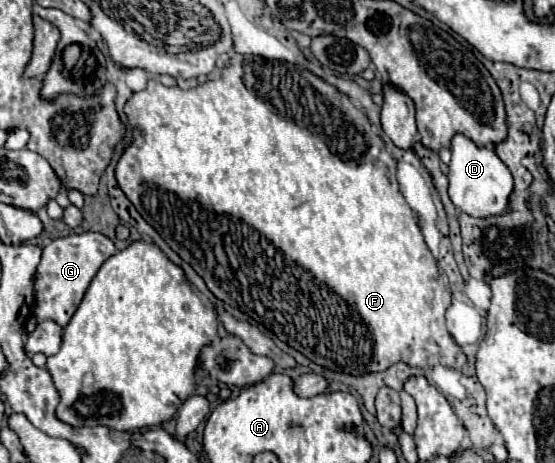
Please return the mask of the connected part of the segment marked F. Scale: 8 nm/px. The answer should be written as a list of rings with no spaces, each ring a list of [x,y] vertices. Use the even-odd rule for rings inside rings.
[[[235,55],[235,57],[229,61],[229,65],[227,65],[227,69],[223,71],[223,77],[221,77],[219,81],[205,81],[205,83],[197,85],[195,89],[189,89],[189,91],[181,91],[179,87],[165,87],[165,85],[161,85],[159,81],[149,81],[149,83],[147,83],[147,89],[145,89],[145,91],[139,91],[139,93],[133,93],[133,97],[131,97],[131,99],[127,101],[127,105],[125,105],[127,119],[129,119],[129,123],[133,125],[133,143],[125,149],[125,153],[123,153],[123,157],[119,159],[117,169],[115,169],[119,187],[123,189],[123,193],[127,195],[127,199],[135,205],[135,209],[143,215],[143,219],[157,229],[157,233],[165,239],[165,243],[167,243],[175,253],[179,253],[179,257],[181,257],[183,261],[187,261],[187,263],[205,279],[209,291],[211,291],[217,299],[221,299],[223,303],[239,309],[241,313],[249,315],[251,319],[255,319],[259,325],[263,325],[265,329],[269,329],[271,333],[275,333],[283,343],[287,343],[287,345],[293,347],[295,351],[303,353],[303,355],[305,355],[307,359],[311,359],[313,363],[317,363],[317,365],[321,365],[321,367],[327,367],[327,369],[331,369],[331,371],[347,373],[347,375],[379,373],[379,371],[385,371],[385,369],[389,369],[391,365],[401,363],[401,361],[407,363],[409,367],[417,367],[417,369],[423,369],[423,367],[433,369],[435,365],[443,365],[443,367],[451,367],[451,369],[455,369],[455,371],[461,371],[461,369],[467,365],[467,357],[465,357],[465,353],[461,351],[461,347],[451,339],[449,331],[445,329],[445,313],[447,313],[449,305],[451,305],[451,293],[449,293],[449,289],[447,289],[447,285],[445,285],[443,275],[441,275],[439,269],[437,269],[437,263],[435,263],[431,251],[429,251],[427,245],[423,243],[423,235],[421,235],[421,231],[419,231],[419,227],[417,227],[417,221],[415,221],[413,211],[407,209],[407,203],[405,203],[405,199],[403,199],[403,195],[401,195],[401,189],[399,189],[399,183],[397,183],[397,177],[395,177],[395,175],[397,175],[397,161],[385,151],[385,143],[381,141],[379,135],[375,135],[375,133],[371,131],[369,119],[363,115],[361,109],[357,109],[357,107],[349,101],[349,97],[347,97],[345,93],[337,91],[333,85],[317,79],[313,73],[301,69],[299,65],[295,67],[295,65],[297,65],[295,61],[277,63],[277,61],[267,61],[267,59],[263,59],[263,57],[253,57],[253,55]],[[283,67],[295,67],[295,71],[291,69],[291,73],[287,75],[287,79],[291,79],[291,77],[295,79],[295,101],[287,101],[287,99],[283,97],[283,95],[285,95],[283,91],[287,91],[287,89],[283,89],[281,83],[279,83]],[[269,101],[287,101],[287,109],[281,113],[281,111],[275,109],[275,105],[269,103]]]

